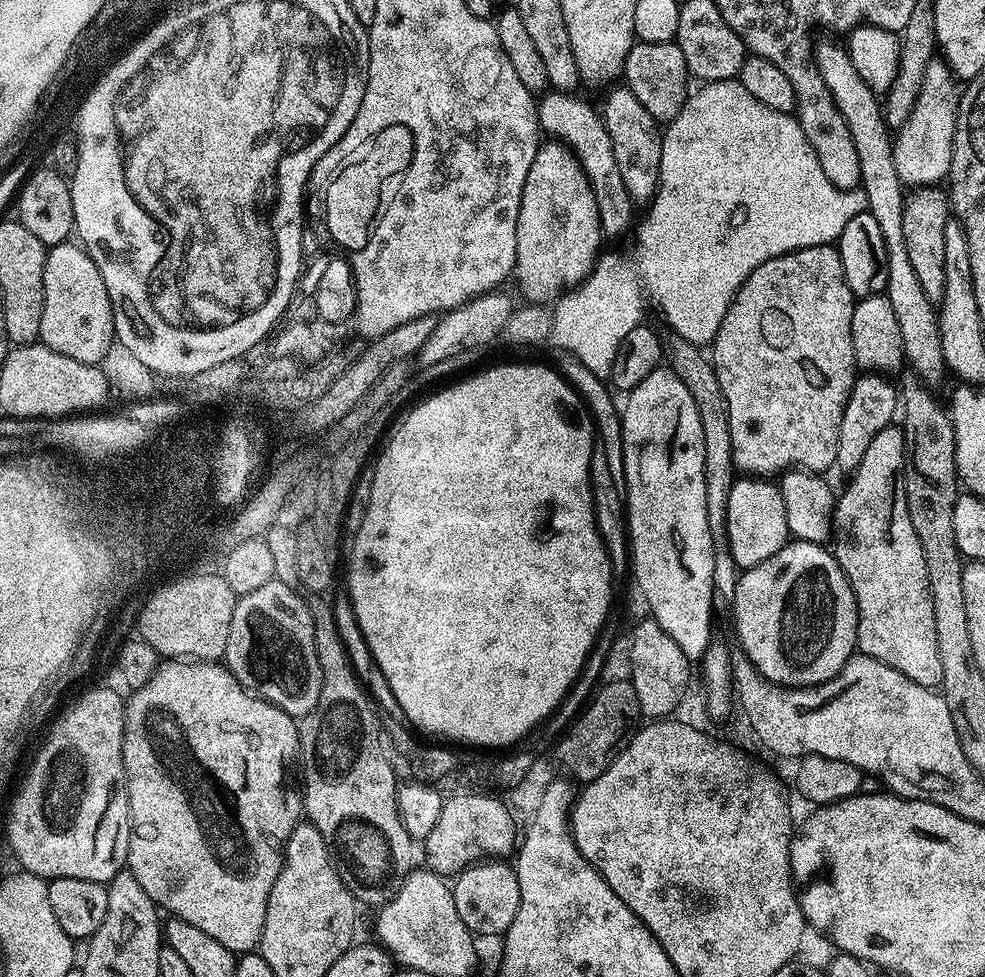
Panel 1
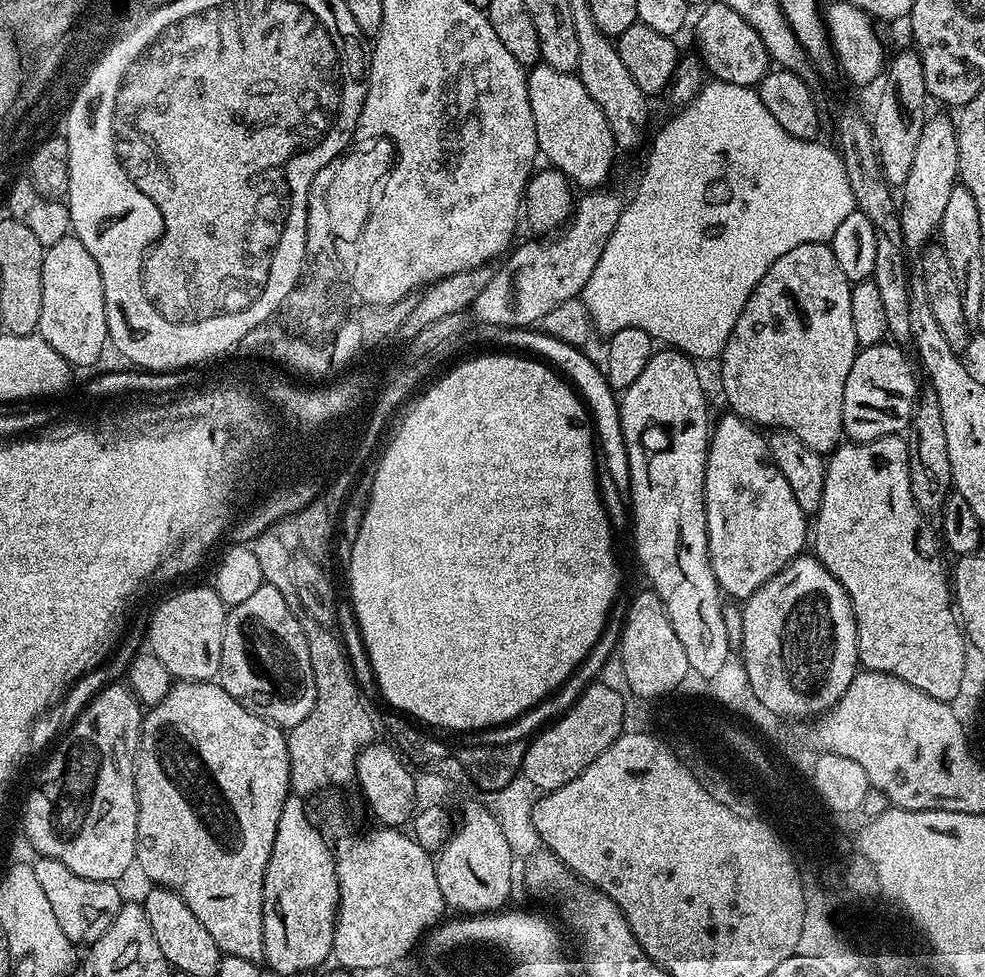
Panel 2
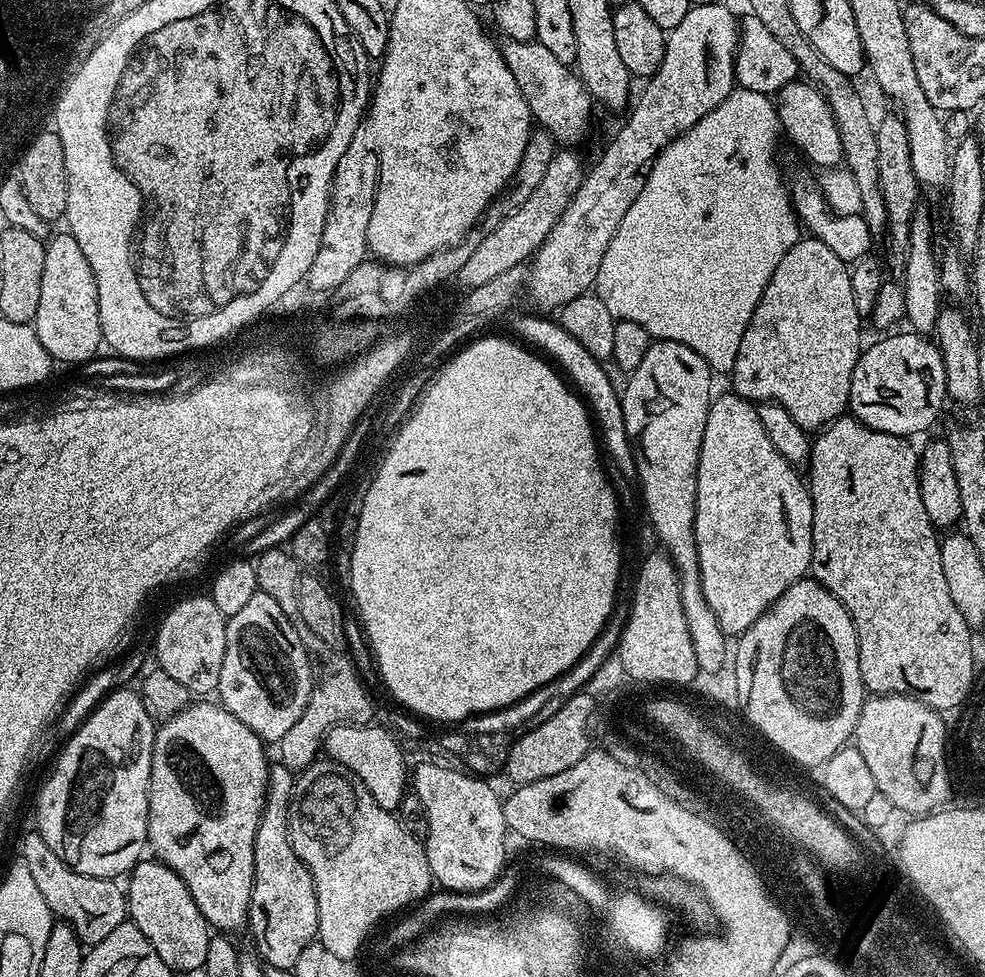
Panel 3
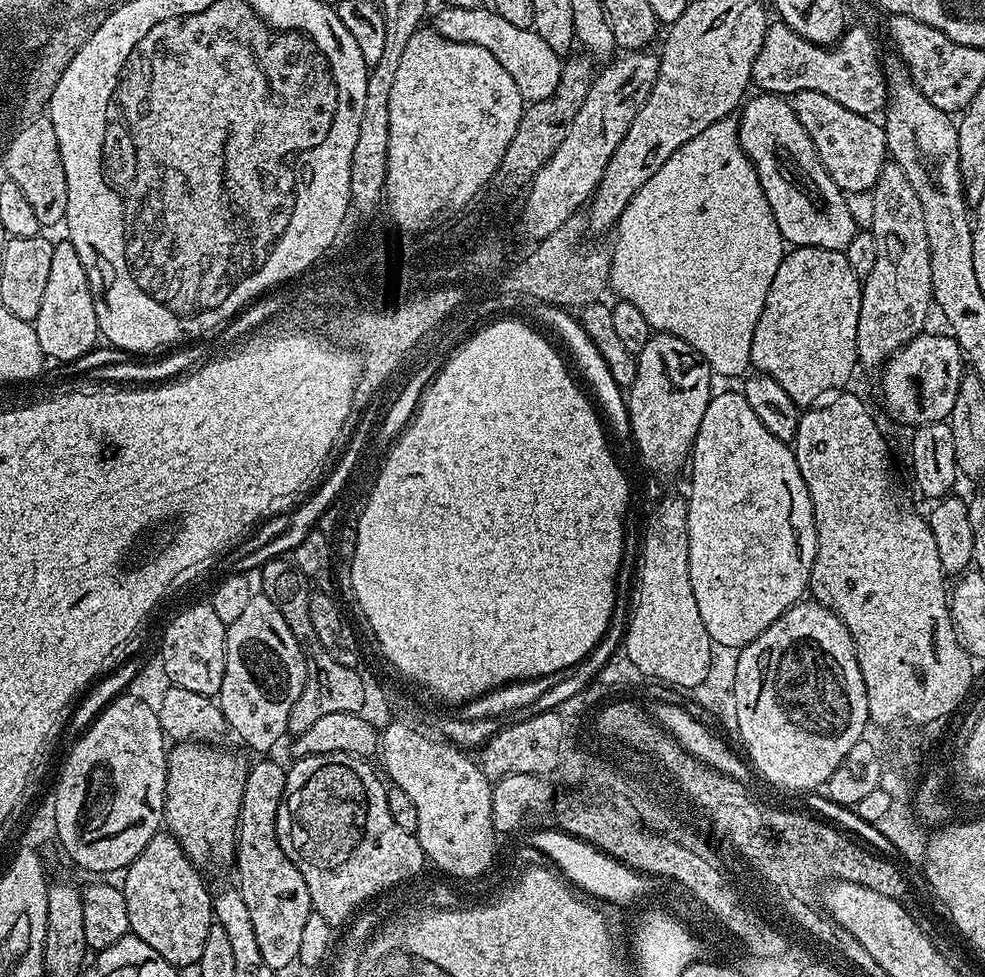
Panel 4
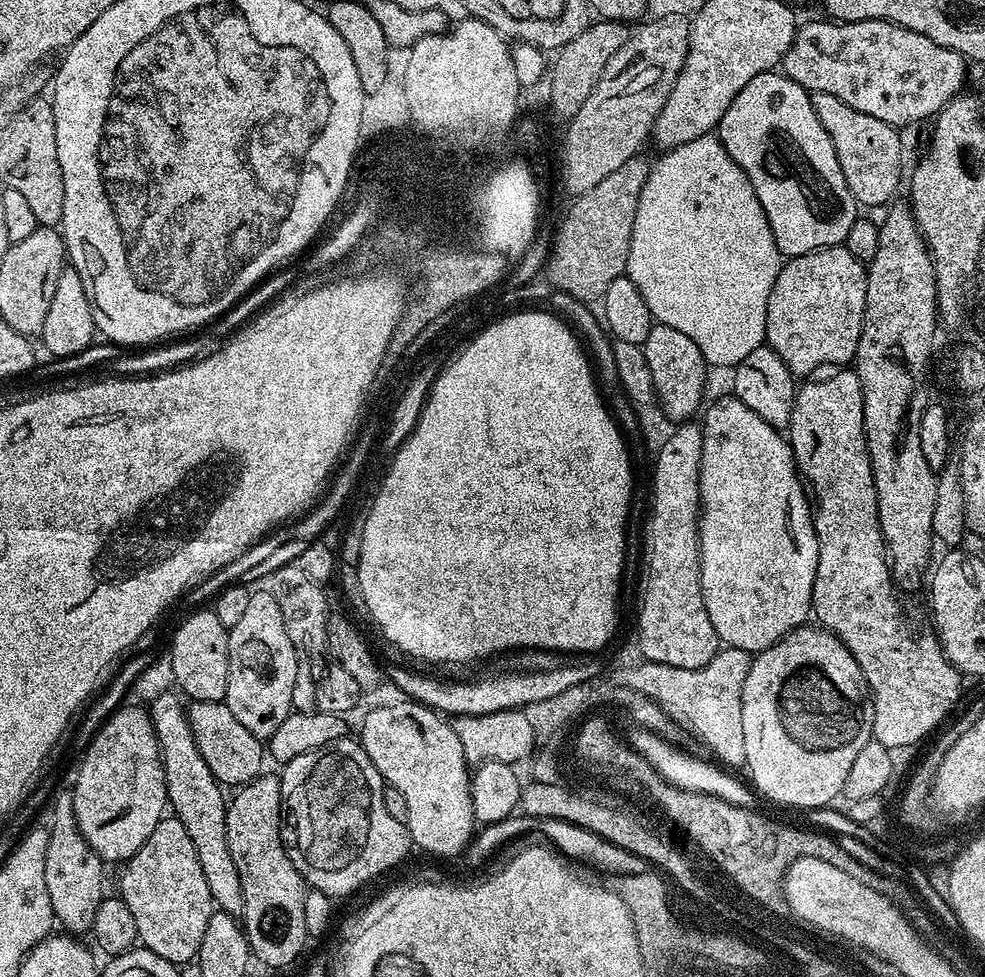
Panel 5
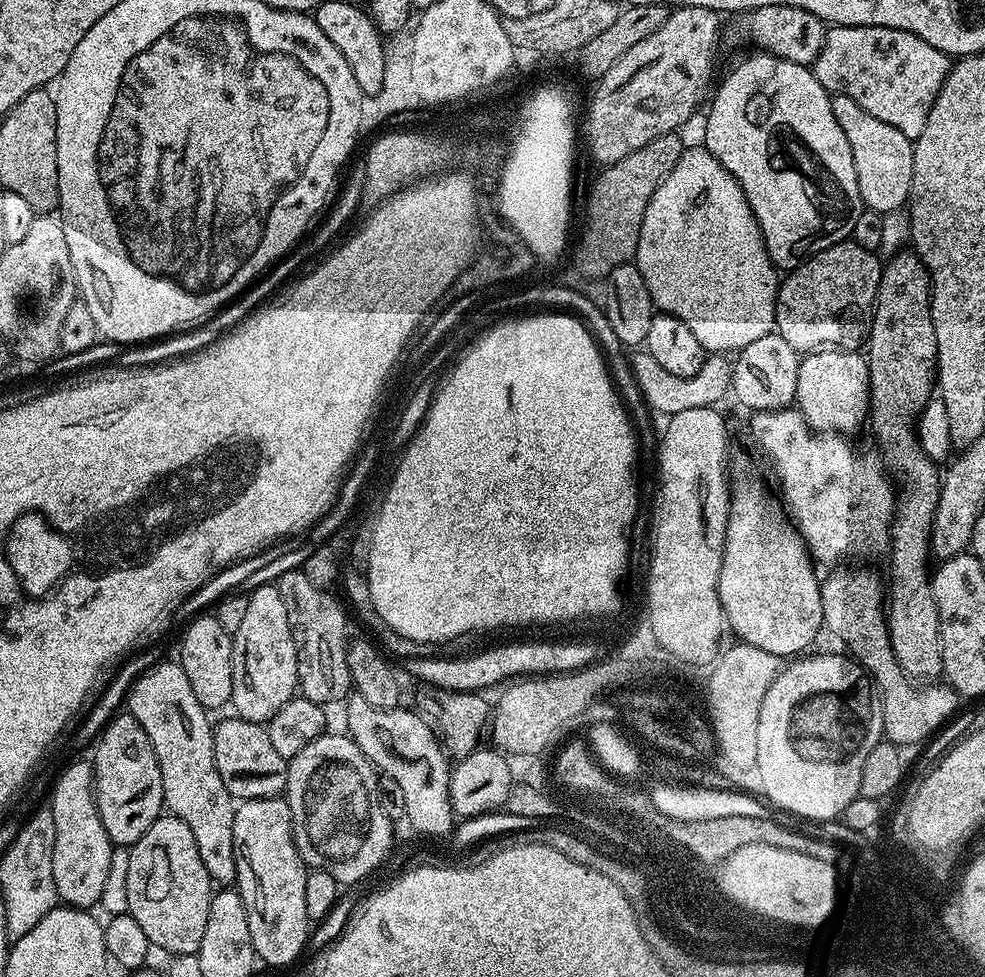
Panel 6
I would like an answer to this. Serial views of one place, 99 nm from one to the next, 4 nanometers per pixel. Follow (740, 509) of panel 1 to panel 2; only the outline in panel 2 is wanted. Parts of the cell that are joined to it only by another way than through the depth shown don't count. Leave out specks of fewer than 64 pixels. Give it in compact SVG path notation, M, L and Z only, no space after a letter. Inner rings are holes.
M727 415L717 424L715 421L708 442L708 465L704 475L708 557L721 593L733 601L743 602L805 551L810 536L810 520L795 501L786 478L782 478L782 470L778 470L772 461L765 433L738 415Z

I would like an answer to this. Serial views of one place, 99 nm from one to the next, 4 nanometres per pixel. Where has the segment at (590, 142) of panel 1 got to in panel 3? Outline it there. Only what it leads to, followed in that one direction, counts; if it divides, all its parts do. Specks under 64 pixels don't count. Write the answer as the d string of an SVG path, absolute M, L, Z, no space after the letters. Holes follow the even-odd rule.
M536 39L526 42L504 40L502 51L510 74L514 74L514 82L518 82L518 90L522 90L522 98L526 98L526 106L532 111L533 121L548 132L557 145L576 146L572 144L578 143L592 124L594 109L592 95L580 77L569 65L558 62L558 58Z

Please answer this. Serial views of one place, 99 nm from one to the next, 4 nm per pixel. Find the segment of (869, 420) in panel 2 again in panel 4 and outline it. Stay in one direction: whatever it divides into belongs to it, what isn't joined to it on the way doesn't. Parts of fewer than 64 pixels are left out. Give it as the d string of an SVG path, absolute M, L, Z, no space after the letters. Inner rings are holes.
M925 330L886 361L880 392L885 406L900 424L919 426L947 421L954 410L954 398L958 398L958 386L966 371L966 357L951 334L943 335Z

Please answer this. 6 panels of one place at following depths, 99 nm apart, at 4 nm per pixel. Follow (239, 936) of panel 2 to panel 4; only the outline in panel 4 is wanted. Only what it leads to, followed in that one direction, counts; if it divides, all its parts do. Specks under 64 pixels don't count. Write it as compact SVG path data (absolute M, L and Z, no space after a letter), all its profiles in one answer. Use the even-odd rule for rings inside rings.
M176 742L171 745L168 754L168 781L166 782L166 794L164 795L164 822L163 827L172 833L172 837L179 842L180 849L191 858L197 866L204 864L228 864L231 865L236 858L236 828L240 824L240 807L242 806L242 792L246 790L249 761L244 761L236 752L227 752L224 746L214 744L201 744L199 742Z

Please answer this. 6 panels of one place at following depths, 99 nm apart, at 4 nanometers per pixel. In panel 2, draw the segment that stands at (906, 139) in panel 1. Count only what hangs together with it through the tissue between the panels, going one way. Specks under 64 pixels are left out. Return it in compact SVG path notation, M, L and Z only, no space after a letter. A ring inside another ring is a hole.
M944 116L925 119L922 136L918 138L918 150L914 150L914 162L910 165L910 174L902 186L904 200L899 205L900 233L904 239L904 248L923 250L929 247L928 240L937 235L942 222L942 210L946 210L946 201L950 199L950 190L958 183L960 163L956 145L956 124Z

